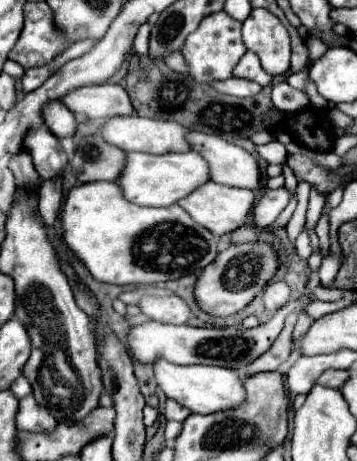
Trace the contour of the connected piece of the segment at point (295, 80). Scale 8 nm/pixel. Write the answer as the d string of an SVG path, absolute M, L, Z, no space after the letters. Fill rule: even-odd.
M308 61L308 67L306 69L302 70L300 73L292 74L288 79L287 82L294 88L300 89L301 91L304 91L306 86L306 79L308 77L308 70L310 66L312 65L312 62Z

